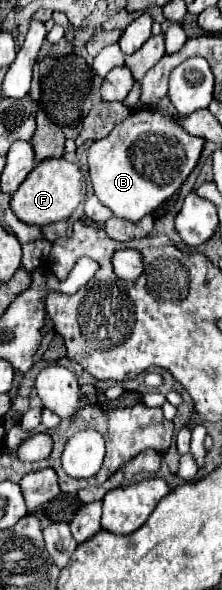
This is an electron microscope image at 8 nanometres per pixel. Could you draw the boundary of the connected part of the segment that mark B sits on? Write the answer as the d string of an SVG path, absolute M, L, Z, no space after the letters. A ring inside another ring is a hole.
M140 110L88 148L88 168L98 200L124 220L140 220L168 200L194 170L204 140L190 136L154 110Z

